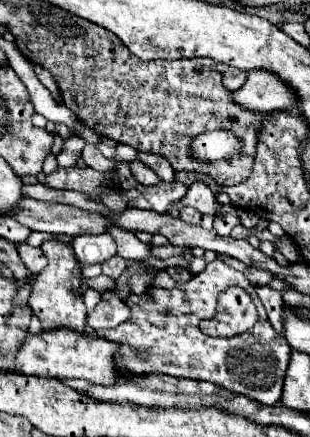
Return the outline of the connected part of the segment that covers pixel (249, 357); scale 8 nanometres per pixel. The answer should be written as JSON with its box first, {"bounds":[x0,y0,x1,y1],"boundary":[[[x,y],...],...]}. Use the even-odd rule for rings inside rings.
{"bounds":[98,260,292,406],"boundary":[[[214,260],[196,274],[188,284],[178,284],[172,290],[152,288],[146,294],[126,300],[132,308],[132,318],[114,330],[98,330],[100,336],[116,340],[122,344],[118,352],[118,362],[136,374],[168,374],[178,378],[208,380],[236,394],[244,394],[262,404],[274,406],[282,396],[282,382],[290,362],[292,348],[286,338],[272,328],[266,318],[266,310],[260,304],[254,286],[244,278],[244,274],[232,270],[222,260]],[[230,286],[242,286],[252,294],[254,304],[258,306],[258,322],[246,334],[232,338],[214,338],[204,334],[199,328],[202,319],[209,319],[216,314],[218,296]]]}

